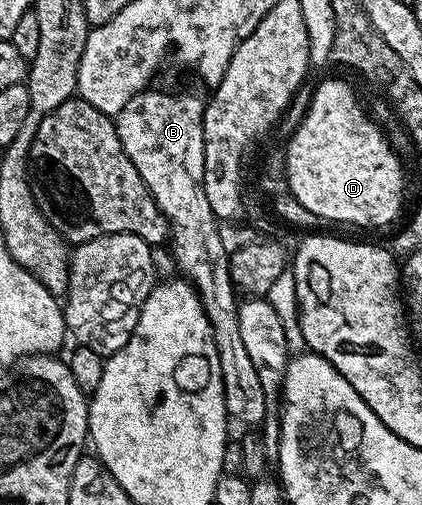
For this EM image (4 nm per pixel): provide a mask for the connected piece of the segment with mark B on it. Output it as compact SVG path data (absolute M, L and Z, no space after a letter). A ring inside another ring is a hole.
M147 89L139 95L134 95L132 101L128 101L128 105L124 105L122 112L116 116L120 145L124 145L124 153L128 153L132 165L136 165L136 173L144 177L144 185L148 185L156 205L169 221L171 236L168 247L173 254L174 263L181 278L198 292L202 308L210 322L224 385L222 405L225 414L229 418L231 415L236 422L243 423L243 428L254 429L265 419L264 392L259 374L256 373L256 368L244 349L243 338L240 337L240 321L237 319L240 299L230 276L230 252L224 249L223 228L212 211L212 205L208 205L207 194L204 191L204 99L198 95L173 95L170 91L154 90Z

